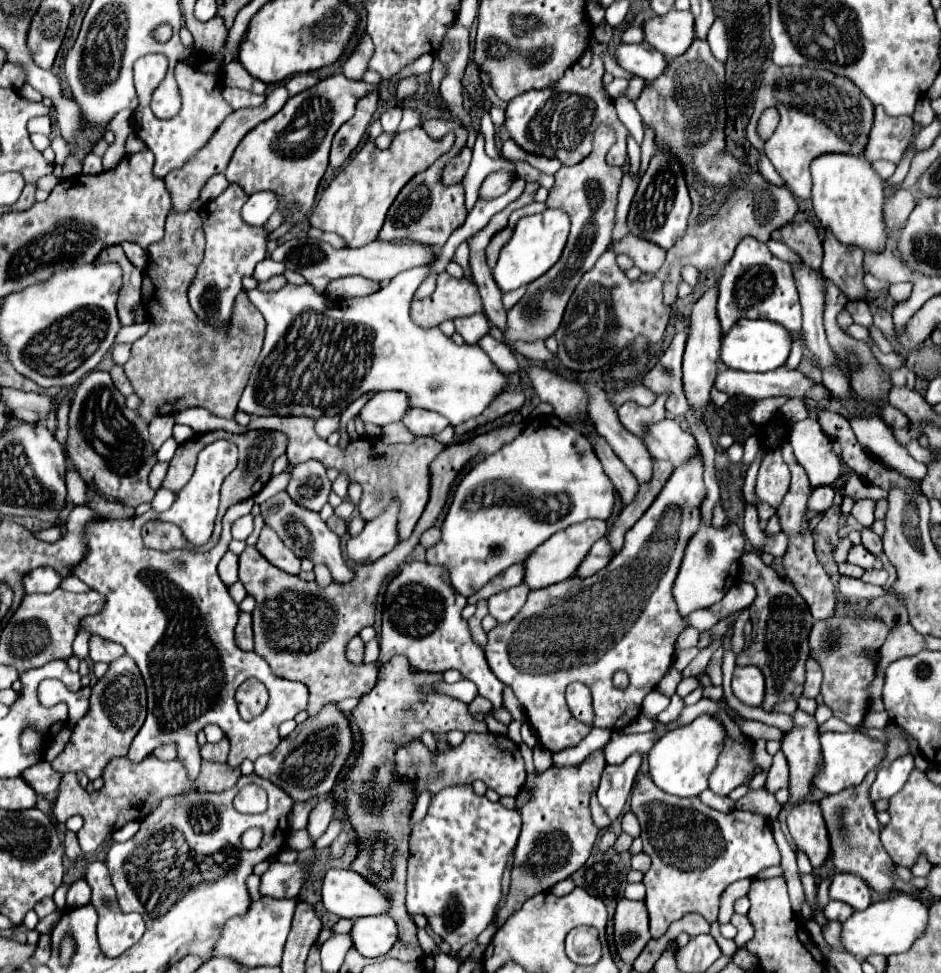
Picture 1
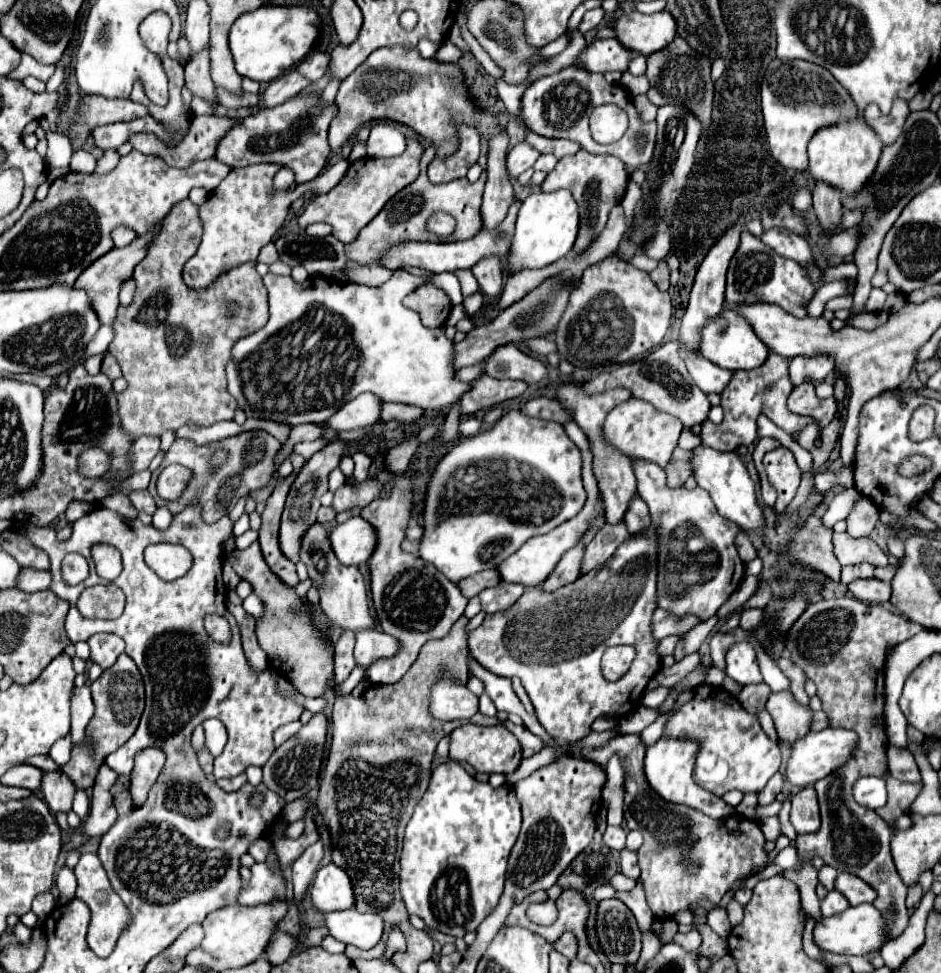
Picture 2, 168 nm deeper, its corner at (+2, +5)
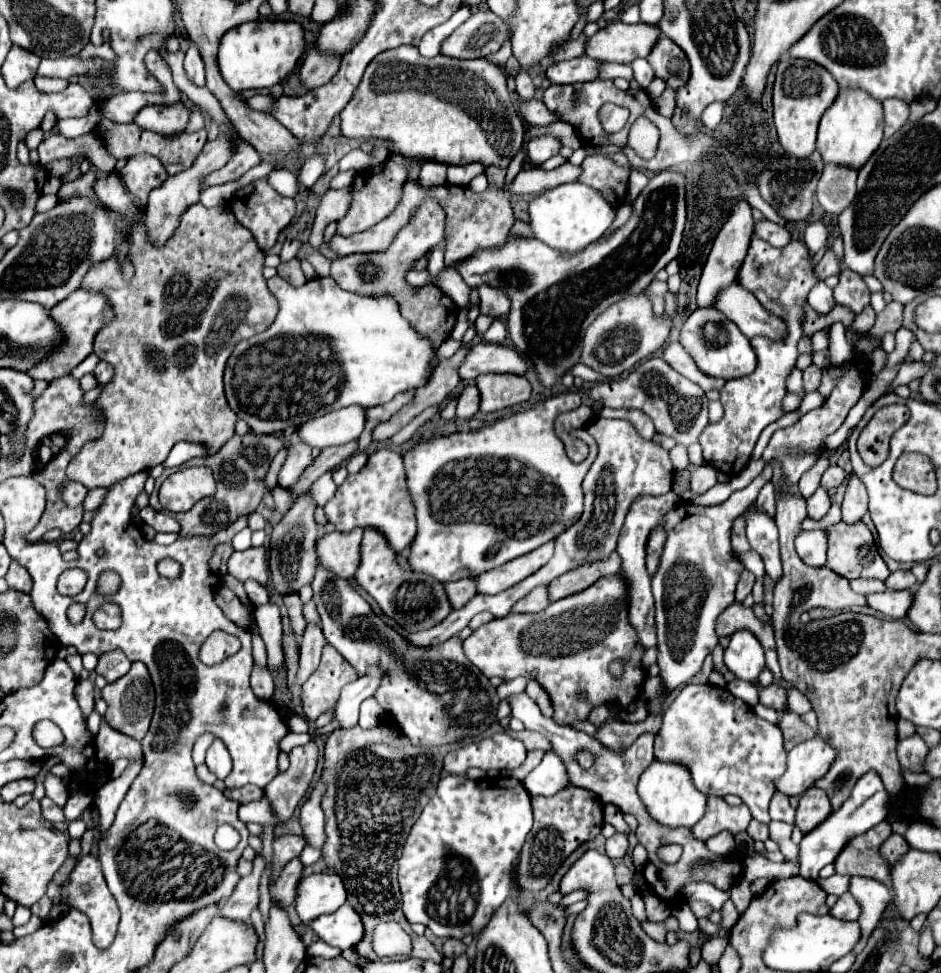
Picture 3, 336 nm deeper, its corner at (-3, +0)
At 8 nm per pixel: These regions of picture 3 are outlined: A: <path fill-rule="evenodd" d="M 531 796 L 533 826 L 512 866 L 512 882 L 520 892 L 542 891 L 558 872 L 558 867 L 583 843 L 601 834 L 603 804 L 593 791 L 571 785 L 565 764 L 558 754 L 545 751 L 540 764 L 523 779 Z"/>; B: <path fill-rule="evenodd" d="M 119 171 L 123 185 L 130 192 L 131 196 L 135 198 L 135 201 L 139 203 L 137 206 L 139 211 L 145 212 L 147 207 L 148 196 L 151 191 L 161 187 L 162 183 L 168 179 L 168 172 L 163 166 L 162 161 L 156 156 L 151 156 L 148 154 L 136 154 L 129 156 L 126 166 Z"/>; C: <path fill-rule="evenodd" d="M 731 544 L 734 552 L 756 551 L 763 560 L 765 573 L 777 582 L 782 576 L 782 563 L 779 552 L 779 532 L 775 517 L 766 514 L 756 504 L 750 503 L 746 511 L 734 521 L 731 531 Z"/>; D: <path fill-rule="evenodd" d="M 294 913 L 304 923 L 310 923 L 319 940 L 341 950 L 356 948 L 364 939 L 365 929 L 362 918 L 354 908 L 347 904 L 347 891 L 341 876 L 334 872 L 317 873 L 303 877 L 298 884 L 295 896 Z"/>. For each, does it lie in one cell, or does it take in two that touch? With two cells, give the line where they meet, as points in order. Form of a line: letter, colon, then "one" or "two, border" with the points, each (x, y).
A: two, border (570, 785), (547, 796), (541, 794), (531, 796)
B: one
C: two, border (741, 517), (744, 519), (744, 534), (751, 549)
D: two, border (346, 904), (340, 906), (334, 912), (321, 914), (309, 922)

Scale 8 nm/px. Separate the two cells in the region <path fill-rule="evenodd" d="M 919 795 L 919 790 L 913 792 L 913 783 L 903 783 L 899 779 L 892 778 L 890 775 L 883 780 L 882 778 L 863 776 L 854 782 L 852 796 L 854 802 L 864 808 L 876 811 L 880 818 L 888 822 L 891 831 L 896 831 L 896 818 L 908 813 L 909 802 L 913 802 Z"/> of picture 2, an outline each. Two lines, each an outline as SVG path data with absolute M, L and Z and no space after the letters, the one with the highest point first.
M872 775L863 776L854 782L852 796L857 804L877 811L877 809L881 809L881 807L885 807L887 804L886 781Z
M890 775L885 781L888 792L887 804L885 807L877 809L876 814L888 822L888 826L894 832L896 831L896 818L908 813L909 802L913 802L917 798L919 790L913 792L913 783L903 783Z

